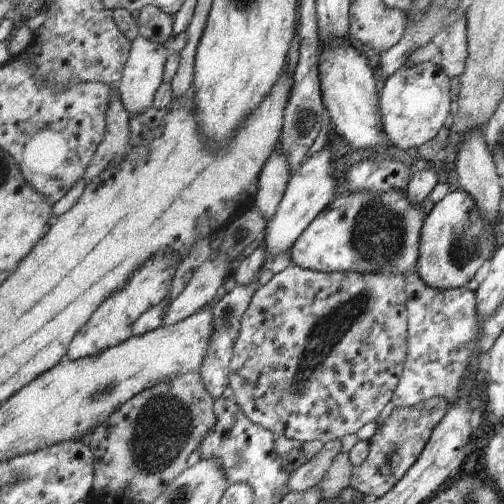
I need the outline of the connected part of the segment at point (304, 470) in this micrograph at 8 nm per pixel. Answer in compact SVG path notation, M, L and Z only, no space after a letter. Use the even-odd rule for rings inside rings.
M338 440L324 443L322 452L318 452L312 460L308 460L304 466L291 474L288 478L288 488L292 492L301 492L319 485L334 462L334 458L338 456L341 446Z

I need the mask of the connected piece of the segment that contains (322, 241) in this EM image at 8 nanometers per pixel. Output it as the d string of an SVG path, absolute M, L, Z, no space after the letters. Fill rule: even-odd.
M400 190L338 194L294 242L290 250L292 263L322 273L402 274L406 277L416 271L427 211L428 205L408 200L408 194Z

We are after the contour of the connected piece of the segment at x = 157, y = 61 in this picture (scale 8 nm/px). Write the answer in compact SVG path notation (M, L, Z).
M141 35L131 42L131 50L122 72L122 79L116 86L129 114L136 114L153 106L154 96L163 82L163 72L169 54L164 45L152 42Z

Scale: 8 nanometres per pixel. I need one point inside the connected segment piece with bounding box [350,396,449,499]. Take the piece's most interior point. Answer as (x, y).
(395, 447)

